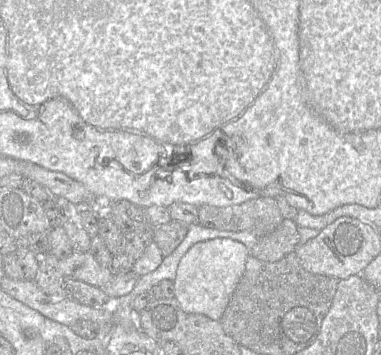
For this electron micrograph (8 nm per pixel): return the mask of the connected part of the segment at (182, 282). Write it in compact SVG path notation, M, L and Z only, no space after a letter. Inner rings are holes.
M215 238L194 244L181 258L173 281L175 296L181 309L190 314L202 314L220 321L240 279L249 249L230 238Z

